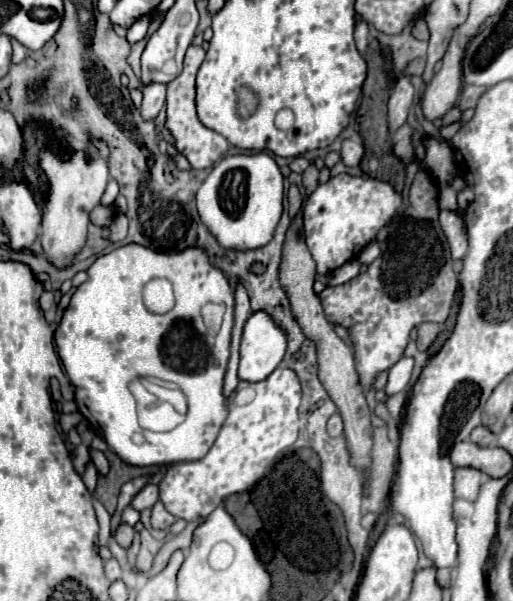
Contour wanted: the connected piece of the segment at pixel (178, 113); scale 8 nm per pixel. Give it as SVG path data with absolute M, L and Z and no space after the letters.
M202 46L188 48L186 58L184 58L184 70L180 72L178 78L174 78L168 84L168 102L166 102L166 106L168 106L166 126L170 128L170 132L176 138L178 152L182 152L186 156L186 160L190 162L192 168L210 168L218 162L220 156L224 156L228 152L228 140L222 134L206 128L198 120L198 114L196 114L196 74L198 74L198 68L202 66L204 58L206 58L206 52Z

